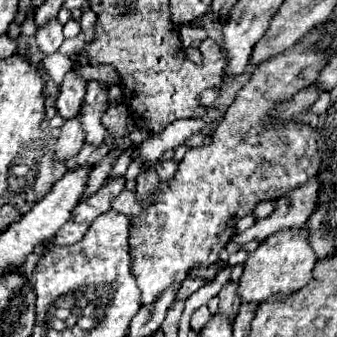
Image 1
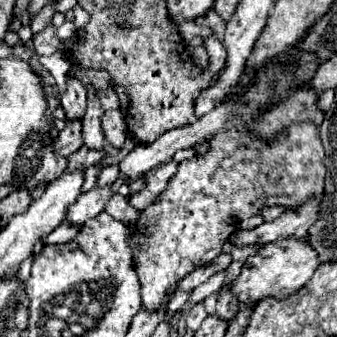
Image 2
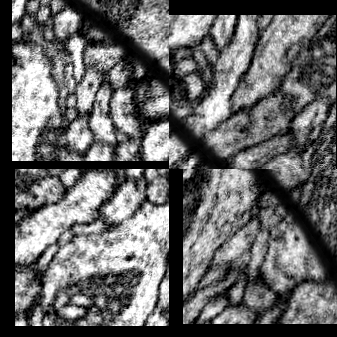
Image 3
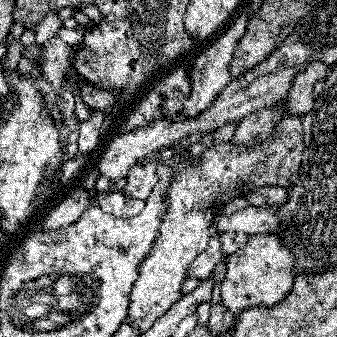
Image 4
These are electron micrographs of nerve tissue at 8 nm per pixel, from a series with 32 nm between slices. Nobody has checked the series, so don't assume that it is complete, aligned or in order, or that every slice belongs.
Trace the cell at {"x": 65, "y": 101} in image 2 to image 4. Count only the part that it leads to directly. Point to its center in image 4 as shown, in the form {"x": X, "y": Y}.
{"x": 89, "y": 131}

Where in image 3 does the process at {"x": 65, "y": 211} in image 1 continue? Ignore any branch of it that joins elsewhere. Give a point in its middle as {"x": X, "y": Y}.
{"x": 24, "y": 241}

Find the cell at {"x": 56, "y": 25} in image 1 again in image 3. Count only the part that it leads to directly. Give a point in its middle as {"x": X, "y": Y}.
{"x": 66, "y": 22}

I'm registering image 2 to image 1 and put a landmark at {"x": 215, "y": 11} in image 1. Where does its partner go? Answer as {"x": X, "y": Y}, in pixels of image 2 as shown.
{"x": 219, "y": 4}

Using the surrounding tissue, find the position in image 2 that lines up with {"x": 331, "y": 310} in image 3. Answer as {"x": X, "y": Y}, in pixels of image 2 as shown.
{"x": 289, "y": 326}

